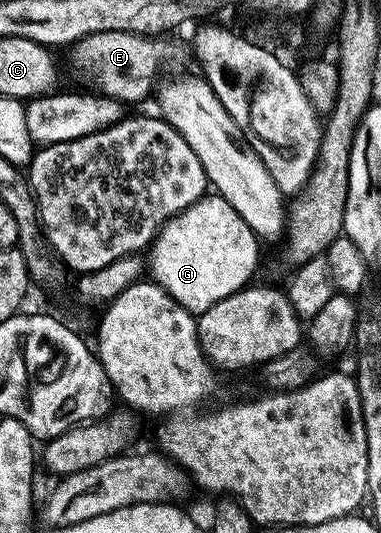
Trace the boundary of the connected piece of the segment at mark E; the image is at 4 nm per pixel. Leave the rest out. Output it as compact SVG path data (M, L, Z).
M107 31L94 33L76 41L73 52L79 56L85 72L91 76L100 94L115 98L120 103L139 101L147 97L156 88L155 76L163 65L163 60L170 55L171 49L166 40L156 39L151 35L141 33L126 33L125 31Z

